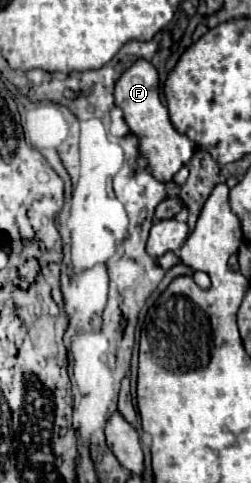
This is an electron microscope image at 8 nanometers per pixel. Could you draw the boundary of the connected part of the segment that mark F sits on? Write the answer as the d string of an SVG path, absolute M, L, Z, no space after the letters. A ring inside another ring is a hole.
M139 58L125 74L121 74L115 84L115 104L123 110L125 122L137 136L139 152L147 158L147 166L155 180L169 182L191 160L195 148L185 134L177 134L177 130L173 130L167 108L159 98L159 78L151 62Z

